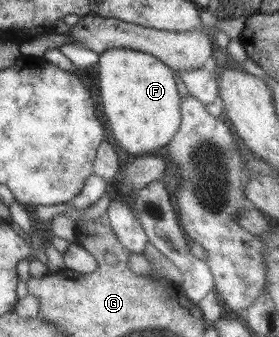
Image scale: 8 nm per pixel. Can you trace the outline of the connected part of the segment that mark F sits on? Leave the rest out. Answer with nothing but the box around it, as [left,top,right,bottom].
[97,49,181,155]

